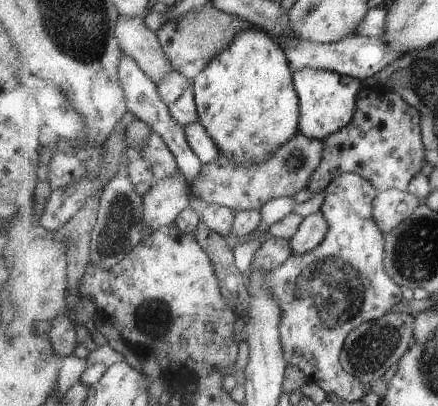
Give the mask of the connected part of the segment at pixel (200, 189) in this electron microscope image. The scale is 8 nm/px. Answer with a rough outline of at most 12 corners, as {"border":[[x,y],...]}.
{"border":[[301,131],[262,163],[220,154],[192,195],[237,212],[306,188],[324,140]]}

